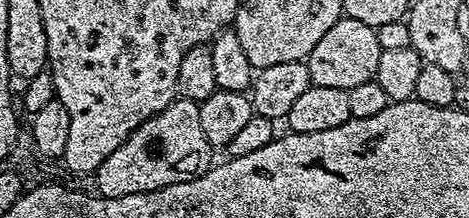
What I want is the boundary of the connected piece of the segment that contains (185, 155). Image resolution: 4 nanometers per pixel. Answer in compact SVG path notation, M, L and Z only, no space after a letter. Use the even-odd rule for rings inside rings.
M177 97L162 109L162 113L140 123L138 129L98 165L94 173L94 191L102 199L117 199L194 181L213 166L212 155L214 148L206 141L206 133L202 133L200 104Z

